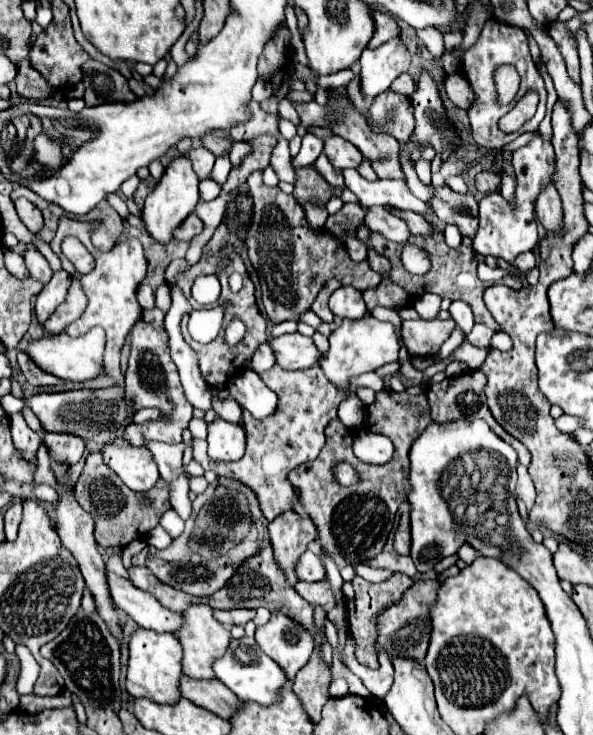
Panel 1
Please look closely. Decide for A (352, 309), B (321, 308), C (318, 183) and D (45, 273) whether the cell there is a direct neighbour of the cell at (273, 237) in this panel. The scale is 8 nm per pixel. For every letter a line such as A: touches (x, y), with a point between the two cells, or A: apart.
A: touches (353, 287)
B: touches (323, 286)
C: touches (297, 200)
D: apart

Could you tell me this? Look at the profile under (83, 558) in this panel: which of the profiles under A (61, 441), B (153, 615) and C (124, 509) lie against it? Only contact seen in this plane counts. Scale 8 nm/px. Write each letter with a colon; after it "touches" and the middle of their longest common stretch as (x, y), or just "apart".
A: touches (62, 465)
B: touches (109, 593)
C: touches (83, 508)

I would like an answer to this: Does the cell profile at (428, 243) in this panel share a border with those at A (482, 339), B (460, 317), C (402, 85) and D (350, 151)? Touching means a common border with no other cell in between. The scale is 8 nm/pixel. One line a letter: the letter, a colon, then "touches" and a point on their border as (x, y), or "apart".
A: touches (485, 325)
B: touches (469, 305)
C: apart
D: apart

